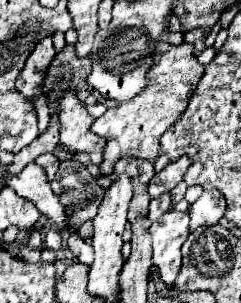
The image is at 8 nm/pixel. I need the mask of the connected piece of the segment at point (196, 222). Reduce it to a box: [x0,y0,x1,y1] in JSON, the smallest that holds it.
[173,190,225,232]

